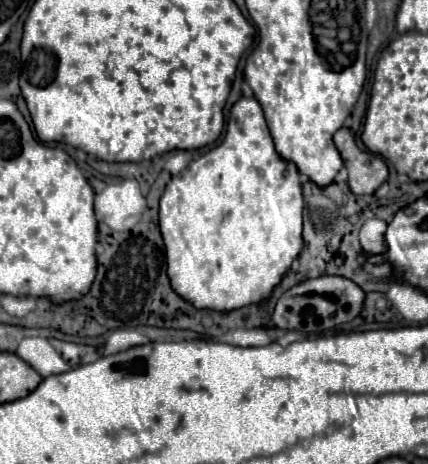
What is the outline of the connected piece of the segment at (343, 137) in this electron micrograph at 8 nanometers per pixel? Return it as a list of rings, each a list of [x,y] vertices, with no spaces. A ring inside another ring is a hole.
[[[346,127],[334,133],[334,143],[348,169],[348,185],[354,195],[374,193],[388,179],[388,167],[382,157],[362,151]]]

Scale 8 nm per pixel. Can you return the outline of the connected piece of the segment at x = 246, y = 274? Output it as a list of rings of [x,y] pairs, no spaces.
[[[240,97],[228,115],[228,125],[226,125],[226,135],[222,139],[220,145],[216,145],[214,149],[206,151],[204,155],[200,155],[198,159],[190,161],[188,167],[184,171],[180,171],[178,175],[174,175],[170,179],[170,183],[164,189],[164,195],[160,199],[160,231],[162,237],[166,241],[166,261],[168,261],[168,277],[170,283],[174,287],[174,291],[178,295],[182,295],[186,301],[190,301],[194,307],[198,309],[216,309],[216,311],[232,311],[232,309],[240,309],[244,305],[250,303],[258,303],[262,299],[266,299],[272,289],[280,283],[282,275],[290,269],[292,259],[300,253],[302,249],[302,211],[304,211],[304,201],[302,201],[302,185],[300,185],[300,173],[296,169],[296,165],[284,157],[278,155],[278,151],[274,149],[272,137],[268,133],[266,127],[266,119],[262,113],[260,103],[254,97]]]

